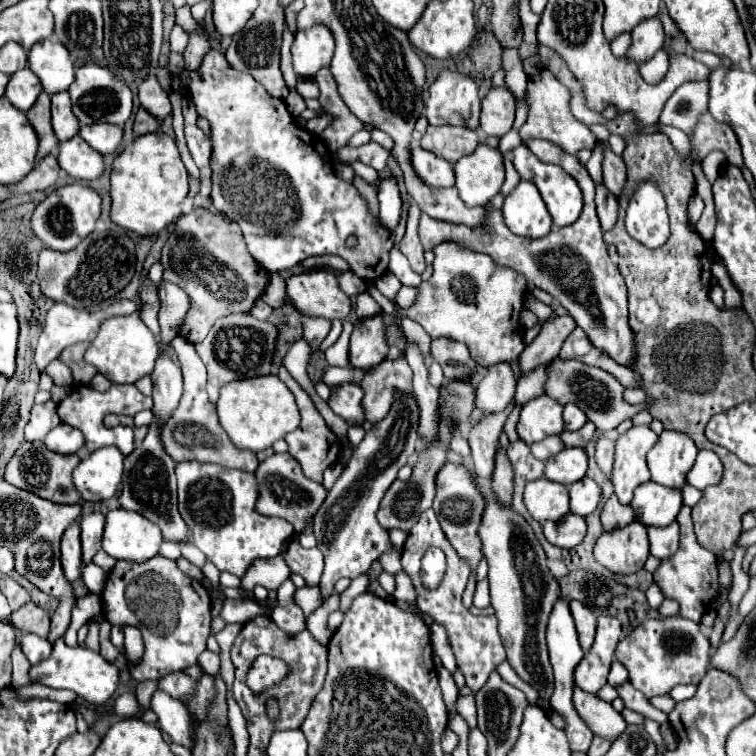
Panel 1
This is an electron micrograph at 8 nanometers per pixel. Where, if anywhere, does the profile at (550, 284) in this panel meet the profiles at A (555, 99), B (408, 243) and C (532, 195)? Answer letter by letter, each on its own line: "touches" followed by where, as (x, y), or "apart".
A: touches (554, 143)
B: touches (418, 234)
C: touches (516, 233)

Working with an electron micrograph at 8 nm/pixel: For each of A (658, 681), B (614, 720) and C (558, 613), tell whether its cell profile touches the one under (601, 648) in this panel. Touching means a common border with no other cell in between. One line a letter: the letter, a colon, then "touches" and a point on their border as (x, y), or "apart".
A: touches (616, 646)
B: touches (584, 689)
C: touches (575, 667)

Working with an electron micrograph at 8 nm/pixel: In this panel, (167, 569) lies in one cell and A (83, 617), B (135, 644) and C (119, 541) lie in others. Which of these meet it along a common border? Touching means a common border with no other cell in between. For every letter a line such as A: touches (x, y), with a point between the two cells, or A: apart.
A: touches (100, 603)
B: touches (141, 638)
C: touches (137, 561)

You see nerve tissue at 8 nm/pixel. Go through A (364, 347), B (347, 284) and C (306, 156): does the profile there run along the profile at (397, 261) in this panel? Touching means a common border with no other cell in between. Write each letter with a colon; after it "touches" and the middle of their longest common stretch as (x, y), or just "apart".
A: apart
B: apart
C: touches (388, 257)

